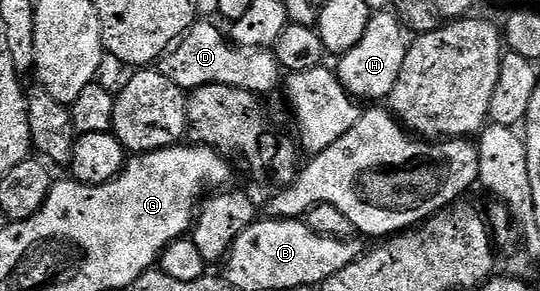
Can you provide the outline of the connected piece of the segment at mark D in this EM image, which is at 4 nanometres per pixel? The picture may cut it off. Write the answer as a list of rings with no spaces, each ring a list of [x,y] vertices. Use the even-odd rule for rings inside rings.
[[[196,22],[178,44],[163,57],[161,71],[165,78],[184,90],[220,84],[233,86],[246,92],[264,94],[281,84],[281,69],[275,60],[275,53],[251,46],[236,46],[226,35],[219,33],[215,24]],[[280,76],[280,80],[279,80]]]

